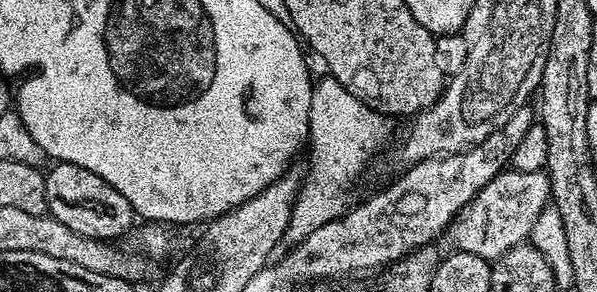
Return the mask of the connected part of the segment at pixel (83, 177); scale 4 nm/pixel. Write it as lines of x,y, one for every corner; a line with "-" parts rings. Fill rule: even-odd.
55,162
50,166
52,168
46,169
43,177
47,211
57,222
65,222
65,226
69,226
69,230
82,236
92,236
94,240
115,242
118,241
118,236
123,236
130,230
131,223
136,223
137,217
129,198
125,198
125,194
117,194
117,190
113,190
113,186
109,186
109,182
105,182
105,178
93,174
93,170
85,170
85,166
62,162

